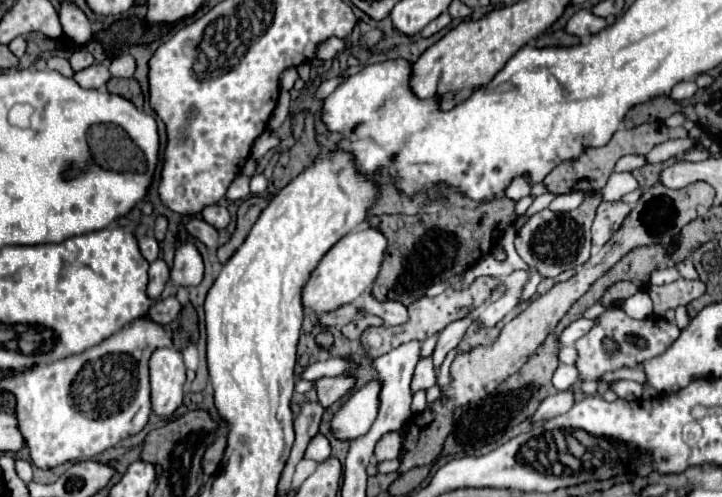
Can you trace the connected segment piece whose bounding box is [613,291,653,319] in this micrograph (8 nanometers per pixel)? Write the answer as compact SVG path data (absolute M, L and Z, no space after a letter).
M639 291L637 295L625 299L621 305L613 303L613 307L621 307L633 319L645 319L653 315L653 303L645 291Z

